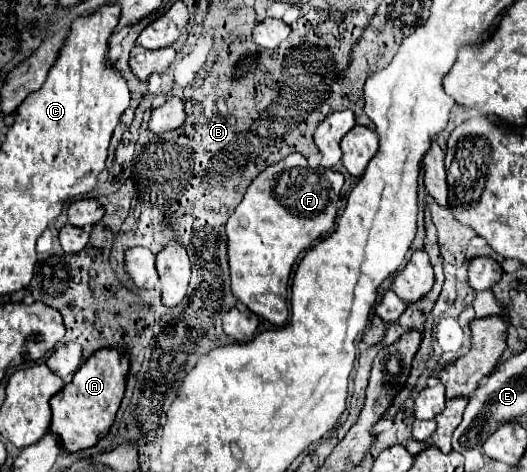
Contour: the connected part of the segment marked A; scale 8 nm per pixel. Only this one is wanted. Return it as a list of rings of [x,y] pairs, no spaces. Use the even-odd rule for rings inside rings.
[[[99,349],[85,361],[85,365],[81,365],[81,369],[73,375],[71,383],[67,383],[57,395],[51,397],[49,405],[53,411],[53,421],[49,425],[49,431],[59,437],[65,453],[89,449],[107,435],[125,393],[127,371],[129,357],[125,351]]]

